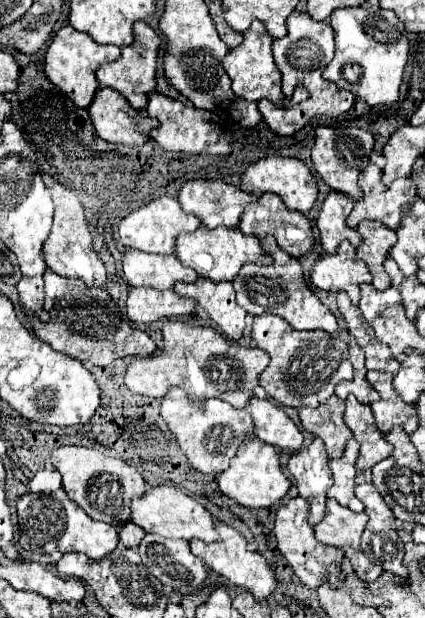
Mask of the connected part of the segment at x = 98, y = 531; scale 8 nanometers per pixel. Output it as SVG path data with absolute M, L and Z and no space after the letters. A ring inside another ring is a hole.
M59 489L55 493L41 493L41 495L25 495L17 503L17 523L19 523L19 545L25 551L33 553L85 553L89 559L103 559L109 555L117 543L119 533L113 525L107 525L103 521L91 519L77 503L73 503L65 489Z

